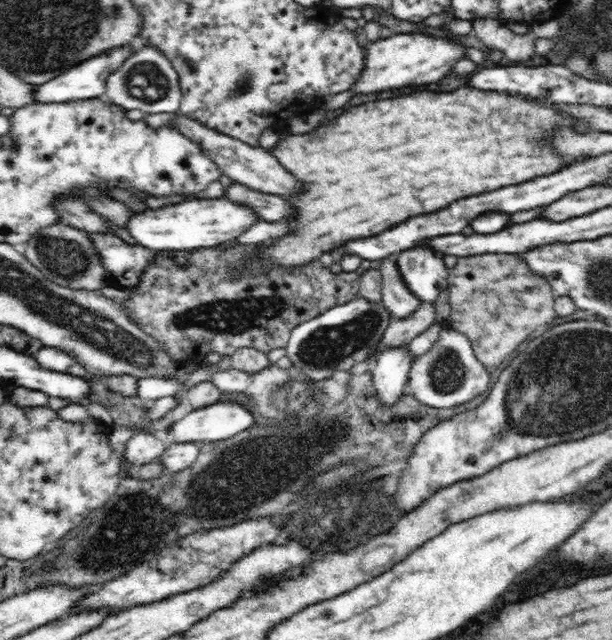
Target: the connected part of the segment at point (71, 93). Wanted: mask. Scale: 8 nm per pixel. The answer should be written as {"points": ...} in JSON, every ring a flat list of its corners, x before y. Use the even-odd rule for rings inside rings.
{"points":[[122,46,122,48,110,50,110,54,102,54,102,56,96,56,96,58,86,60,86,62,81,62,65,70,56,78,51,78,48,82,36,85,33,99,37,100,38,103,61,103,78,99,104,97,105,82,108,75,114,69,117,69,133,52,134,50,129,46]]}

